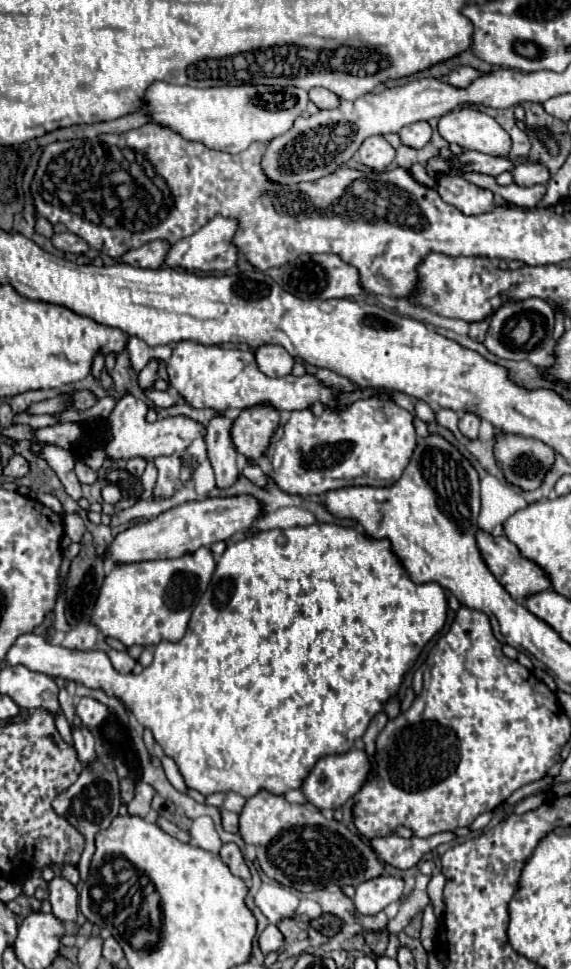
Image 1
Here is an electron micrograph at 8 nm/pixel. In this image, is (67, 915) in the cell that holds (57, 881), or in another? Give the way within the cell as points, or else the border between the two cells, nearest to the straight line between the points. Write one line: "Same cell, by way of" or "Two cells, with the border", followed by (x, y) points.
Same cell, by way of (66, 888)

